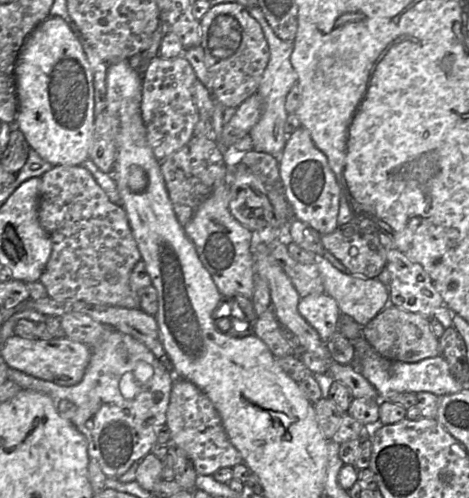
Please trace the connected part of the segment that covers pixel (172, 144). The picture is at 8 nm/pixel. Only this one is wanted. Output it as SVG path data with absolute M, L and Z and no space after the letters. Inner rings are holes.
M183 55L174 59L157 56L143 67L141 115L146 127L147 143L159 161L181 149L194 136L195 125L200 119L193 97L193 86L196 80L194 70Z

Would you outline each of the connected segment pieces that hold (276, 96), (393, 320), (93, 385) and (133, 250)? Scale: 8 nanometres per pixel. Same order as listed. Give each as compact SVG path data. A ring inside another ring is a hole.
M259 6L247 9L252 18L260 24L270 52L268 64L264 70L257 90L257 93L262 99L261 116L257 124L251 129L249 135L253 142L254 151L265 152L278 157L283 152L288 140L288 136L285 133L285 123L288 116L285 109L286 97L290 89L298 80L297 73L290 62L290 56L294 48L294 41L284 41L278 38L269 26Z
M394 305L386 306L362 327L362 335L374 352L391 361L416 363L440 355L439 339L433 334L429 319Z
M114 330L111 333L111 335L104 342L102 342L99 346L91 348L91 357L90 357L89 364L86 368L86 371L84 373L82 380L76 385L61 386L61 385L55 384L50 381L45 381L45 380L35 378L19 370L9 368L9 367L8 367L7 375L8 375L8 380L15 382L22 389L30 389L30 390L41 392L51 397L53 401L55 401L56 399L58 400L64 399L64 400L68 400L72 402L77 407L78 412L77 414L75 413L72 420L69 418L65 418L65 419L72 421L72 423L76 426L76 428L86 438L87 444L88 444L88 454L89 454L90 459L95 459L99 463L106 477L117 478L117 479L121 475L123 475L125 472L127 472L127 470L136 461L138 461L139 459L143 459L147 454L149 454L152 451L152 448L158 443L157 442L158 434L161 428L166 424L166 412L167 412L169 401L170 401L171 389L175 381L175 375L169 369L169 366L166 366L161 361L159 361L154 356L154 354L143 343L136 340L132 336L122 333L118 330Z
M59 165L44 173L39 191L38 218L52 241L52 252L40 282L57 301L84 301L127 309L140 308L140 295L129 285L130 274L142 259L122 206L112 203L83 166Z

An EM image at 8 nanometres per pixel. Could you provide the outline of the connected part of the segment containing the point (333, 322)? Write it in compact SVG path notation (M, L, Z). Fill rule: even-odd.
M325 292L300 298L298 311L325 343L339 328L341 312L338 303Z

